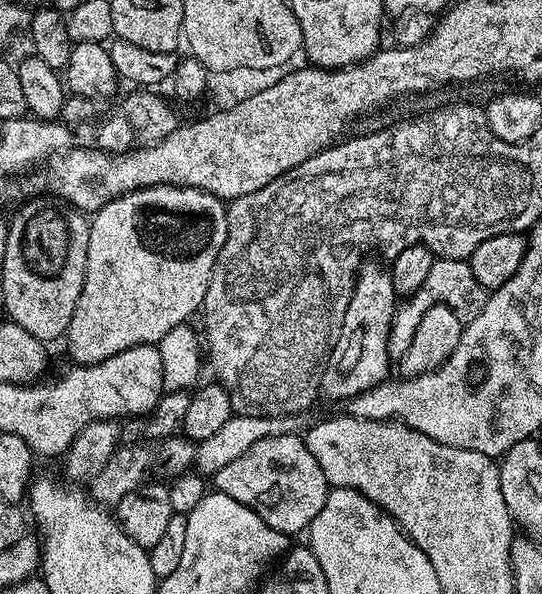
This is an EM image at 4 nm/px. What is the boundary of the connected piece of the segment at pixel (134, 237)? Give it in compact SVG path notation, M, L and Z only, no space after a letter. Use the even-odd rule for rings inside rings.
M157 185L156 187L139 187L136 191L125 193L113 201L109 201L100 211L90 216L91 232L89 233L89 257L85 269L85 281L81 289L81 297L77 301L77 309L73 309L73 317L67 326L65 344L67 351L72 355L74 362L79 365L100 363L117 353L142 343L158 344L167 332L174 326L181 325L191 319L190 315L202 308L205 293L209 289L211 274L215 268L217 257L221 253L221 245L225 245L227 236L227 209L228 204L218 199L213 193L202 191L196 187L174 187L173 185Z

